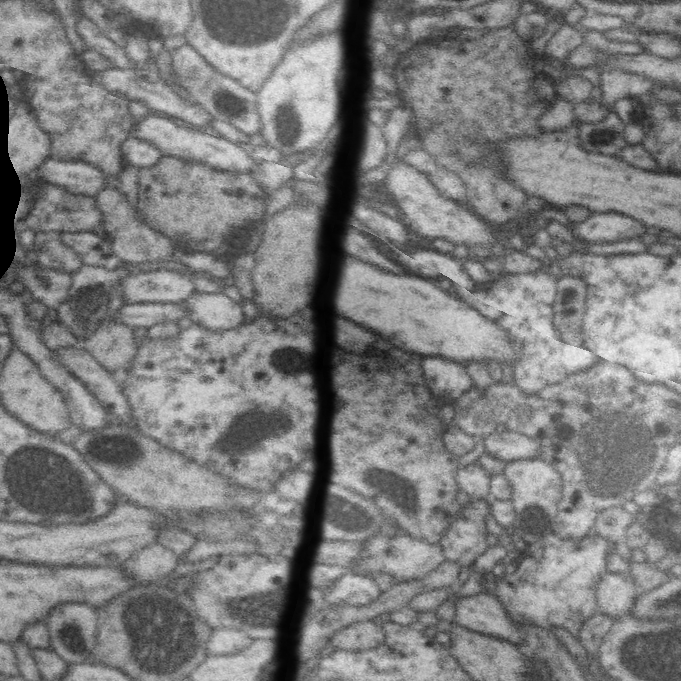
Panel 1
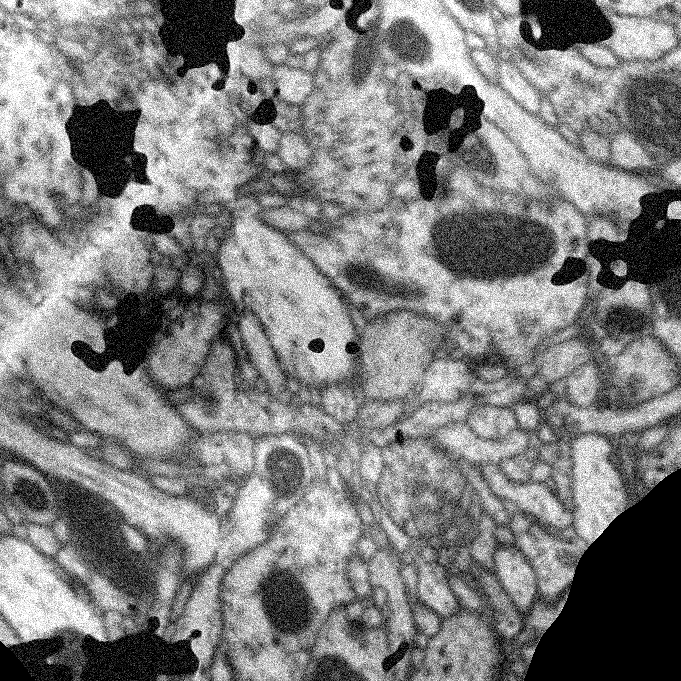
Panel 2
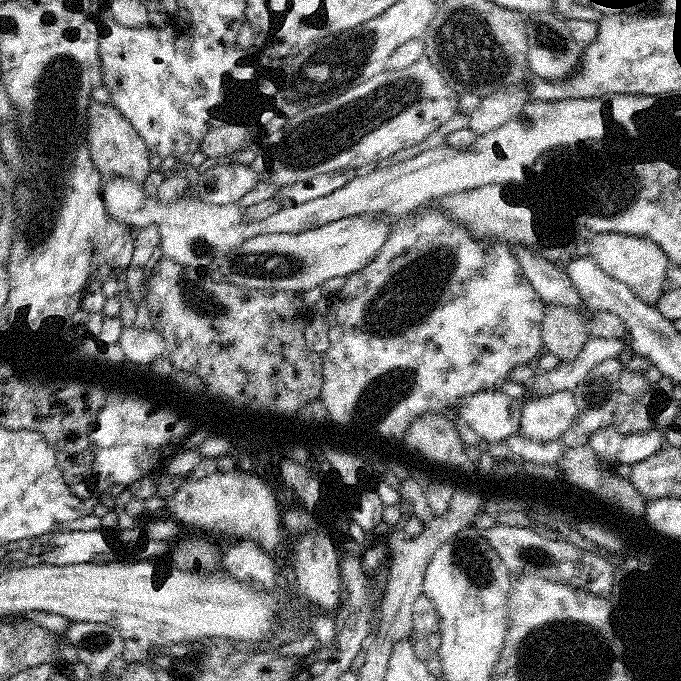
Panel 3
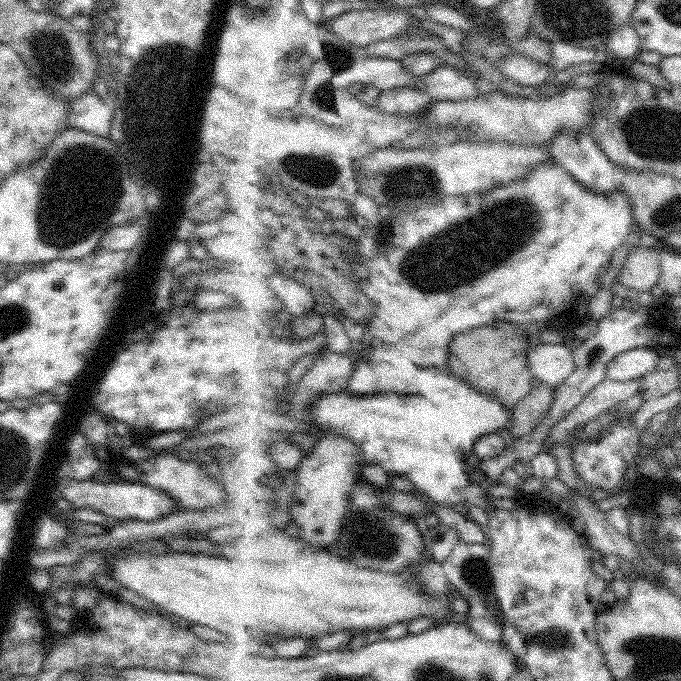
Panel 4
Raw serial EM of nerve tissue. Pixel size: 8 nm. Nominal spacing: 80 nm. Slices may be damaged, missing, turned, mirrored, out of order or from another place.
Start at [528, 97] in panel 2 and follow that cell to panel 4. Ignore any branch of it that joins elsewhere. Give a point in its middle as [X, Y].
[445, 82]

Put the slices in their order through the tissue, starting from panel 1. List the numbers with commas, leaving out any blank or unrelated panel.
1, 3, 2, 4

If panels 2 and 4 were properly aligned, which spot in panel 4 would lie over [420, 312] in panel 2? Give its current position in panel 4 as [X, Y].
[469, 335]

